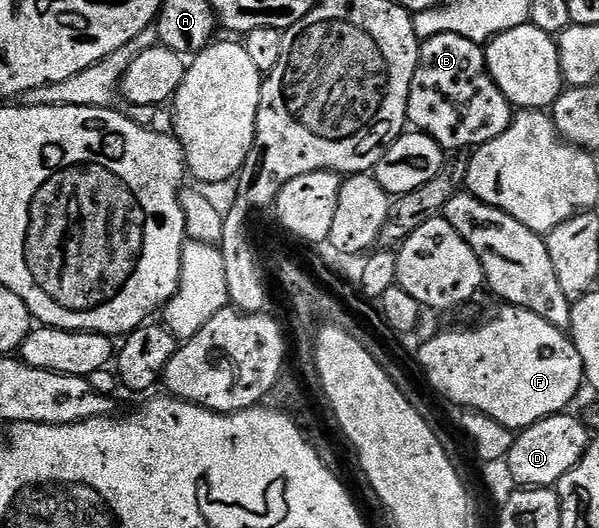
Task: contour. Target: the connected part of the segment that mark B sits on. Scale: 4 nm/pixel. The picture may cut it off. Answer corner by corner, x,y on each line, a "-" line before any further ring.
438,34
434,38
423,41
420,45
418,66
414,70
414,82
410,82
410,98
408,99
408,124
417,132
433,136
441,148
468,148
475,150
486,142
498,138
498,134
506,134
506,130
514,119
512,103
498,90
494,78
488,73
484,48
470,38
462,38
462,34

